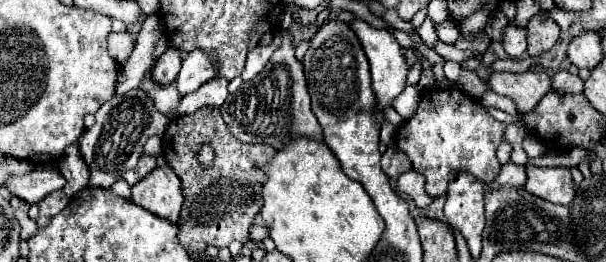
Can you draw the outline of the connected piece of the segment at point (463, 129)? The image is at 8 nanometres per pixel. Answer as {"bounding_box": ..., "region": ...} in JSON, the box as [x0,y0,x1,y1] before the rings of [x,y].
{"bounding_box":[396,87,506,197],"region":[[[456,87],[428,89],[428,91],[420,91],[420,103],[416,107],[416,113],[396,129],[396,145],[412,161],[412,169],[426,177],[428,195],[440,197],[448,189],[448,177],[452,171],[466,171],[484,183],[490,183],[496,179],[502,167],[496,159],[496,149],[498,149],[498,143],[502,143],[504,129],[506,125],[496,121],[492,115],[488,115],[486,109],[472,95]]]}

